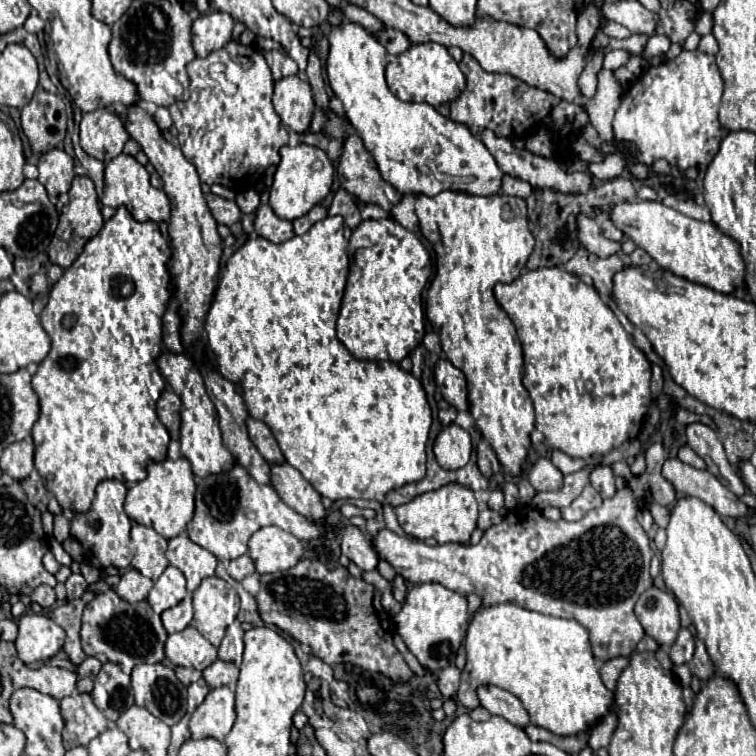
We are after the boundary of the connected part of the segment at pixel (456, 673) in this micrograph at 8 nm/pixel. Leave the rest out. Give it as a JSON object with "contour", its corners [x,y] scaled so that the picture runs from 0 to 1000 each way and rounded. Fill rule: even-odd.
{"contour":[[[593,881],[593,884],[587,884],[587,886],[582,889],[579,910],[582,910],[587,926],[595,926],[595,923],[603,921],[606,907],[608,907],[608,894],[611,894],[611,889],[608,889],[603,881]]]}

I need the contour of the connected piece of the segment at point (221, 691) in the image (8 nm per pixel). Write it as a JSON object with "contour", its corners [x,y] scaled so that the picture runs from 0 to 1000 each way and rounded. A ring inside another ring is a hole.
{"contour":[[[280,910],[278,921],[251,950],[254,976],[296,979],[312,955],[311,917],[302,910]]]}

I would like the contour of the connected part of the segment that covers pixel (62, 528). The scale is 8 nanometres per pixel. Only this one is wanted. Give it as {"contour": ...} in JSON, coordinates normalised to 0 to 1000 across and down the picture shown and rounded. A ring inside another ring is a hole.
{"contour":[[[82,680],[71,683],[71,712],[77,717],[85,717],[87,712],[93,712],[93,688]]]}

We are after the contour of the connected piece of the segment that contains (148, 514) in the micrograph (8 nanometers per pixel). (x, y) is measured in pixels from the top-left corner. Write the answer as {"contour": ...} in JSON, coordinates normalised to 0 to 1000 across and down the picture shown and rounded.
{"contour":[[[220,606],[217,611],[201,611],[196,616],[196,630],[188,638],[180,638],[169,653],[167,653],[167,664],[164,664],[164,675],[167,680],[188,693],[188,696],[198,696],[214,706],[220,714],[235,709],[238,704],[246,701],[249,690],[257,683],[257,651],[259,651],[259,638],[257,638],[257,627],[251,619],[251,611],[246,606],[238,608],[225,608]]]}

